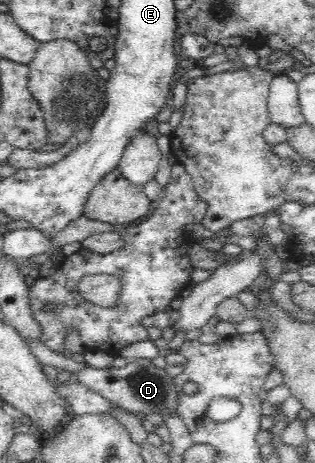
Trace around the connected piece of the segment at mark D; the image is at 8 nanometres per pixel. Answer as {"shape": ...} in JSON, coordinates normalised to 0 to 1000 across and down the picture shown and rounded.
{"shape":[[[413,780],[384,797],[270,790],[248,808],[225,808],[225,814],[324,853],[346,870],[435,894],[448,907],[460,907],[470,894],[508,896],[517,905],[524,898],[562,898],[565,853],[581,849],[552,829],[552,814],[530,808],[527,795],[498,795],[483,784],[460,793],[435,780]]]}

